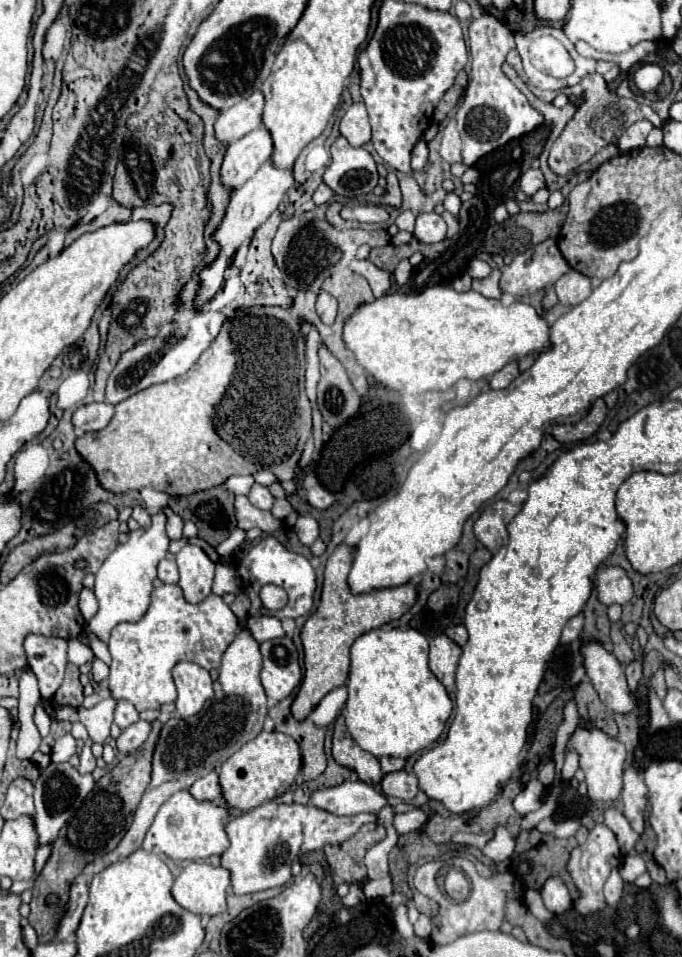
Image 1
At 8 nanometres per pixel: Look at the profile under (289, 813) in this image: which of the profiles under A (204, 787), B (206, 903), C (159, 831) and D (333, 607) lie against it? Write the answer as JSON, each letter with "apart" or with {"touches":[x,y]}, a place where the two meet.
{"A":"apart","B":{"touches":[228,871]},"C":{"touches":[227,835]},"D":"apart"}

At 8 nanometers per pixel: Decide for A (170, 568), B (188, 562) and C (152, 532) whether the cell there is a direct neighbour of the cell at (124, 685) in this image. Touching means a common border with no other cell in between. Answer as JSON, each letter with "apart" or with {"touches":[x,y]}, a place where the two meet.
{"A":{"touches":[170,583]},"B":{"touches":[189,601]},"C":{"touches":[132,621]}}

